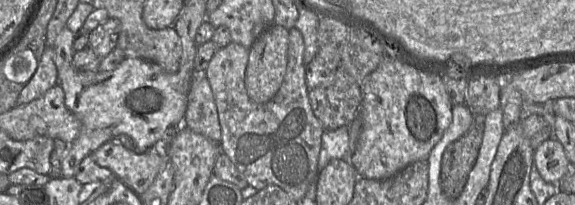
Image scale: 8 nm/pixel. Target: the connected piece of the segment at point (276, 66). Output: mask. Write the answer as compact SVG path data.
M273 24L250 48L245 88L251 101L264 104L278 92L287 70L289 30Z

